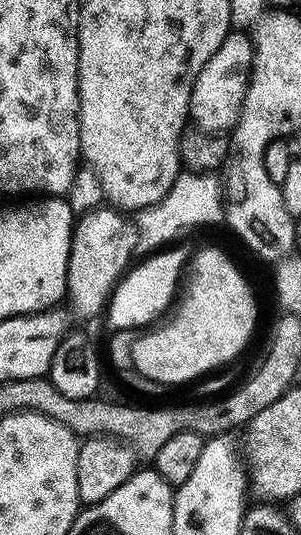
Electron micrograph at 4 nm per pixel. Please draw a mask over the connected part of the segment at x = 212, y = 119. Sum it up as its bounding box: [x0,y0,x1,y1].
[189,31,252,134]

